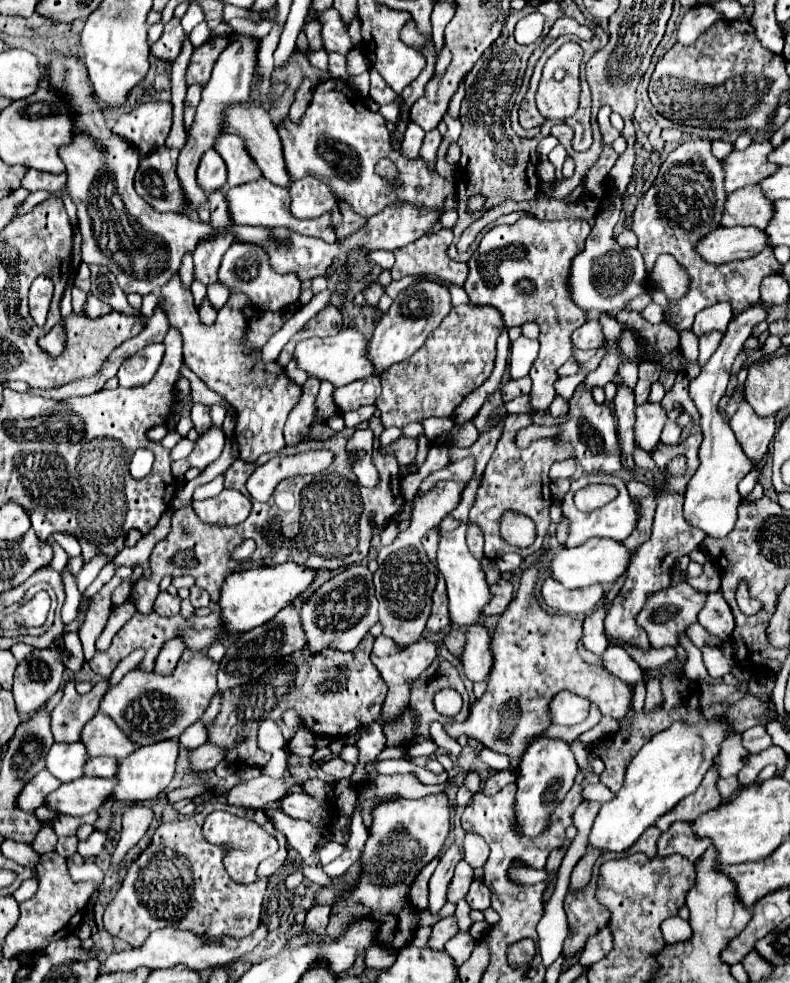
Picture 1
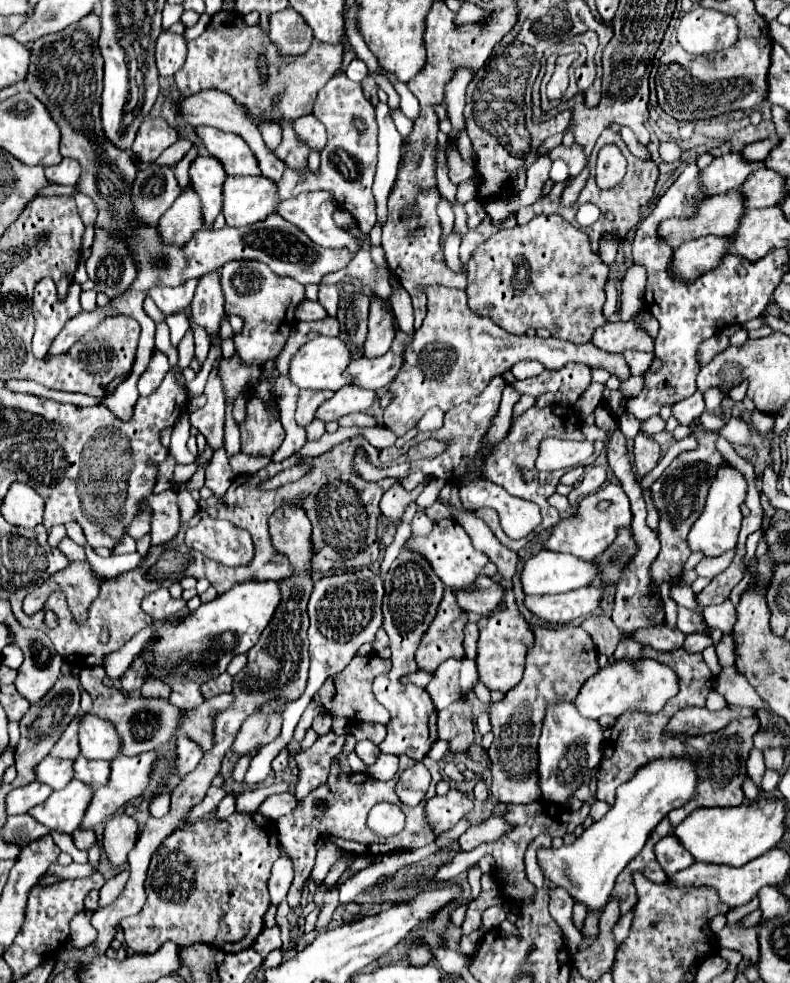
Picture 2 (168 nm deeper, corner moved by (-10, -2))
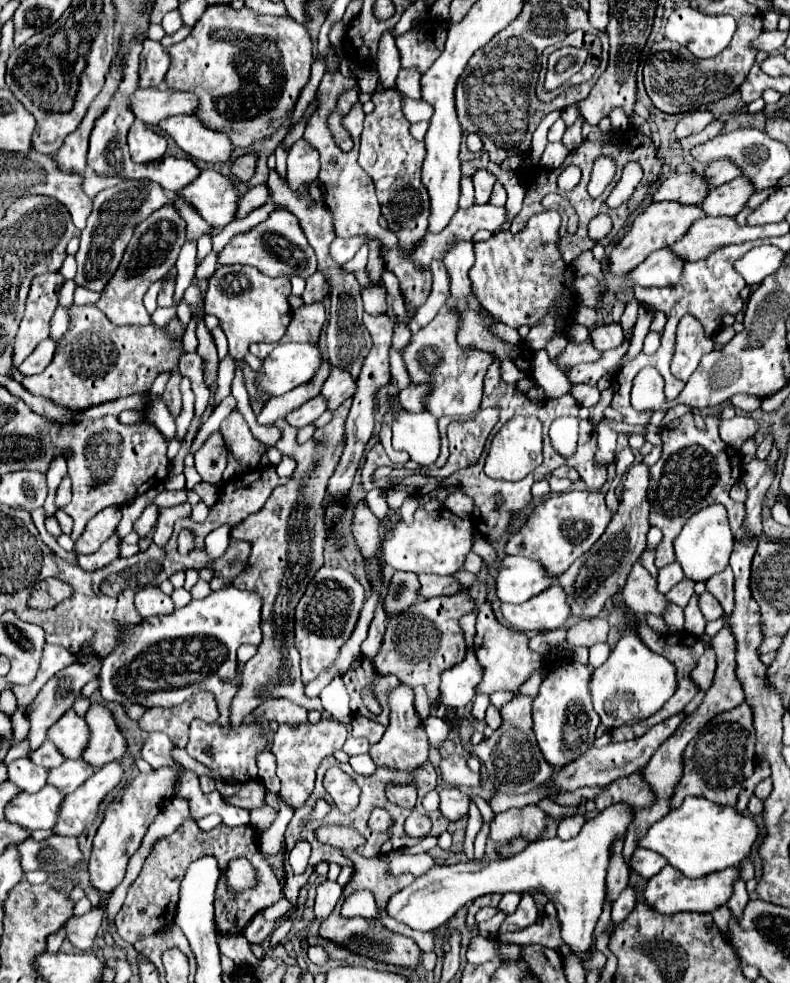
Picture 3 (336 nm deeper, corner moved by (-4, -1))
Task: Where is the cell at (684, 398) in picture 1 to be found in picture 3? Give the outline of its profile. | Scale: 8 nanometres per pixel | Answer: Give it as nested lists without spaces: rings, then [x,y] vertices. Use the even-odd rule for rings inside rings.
[[[728,567],[724,573],[718,573],[716,577],[712,577],[706,583],[706,589],[720,601],[726,615],[730,615],[734,609],[734,575],[732,575],[732,569]]]

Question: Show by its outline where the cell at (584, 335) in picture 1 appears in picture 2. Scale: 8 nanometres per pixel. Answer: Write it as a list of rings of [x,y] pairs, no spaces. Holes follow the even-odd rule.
[[[638,316],[628,322],[606,322],[592,334],[592,344],[604,352],[624,352],[628,348],[654,352],[654,340],[638,326]]]

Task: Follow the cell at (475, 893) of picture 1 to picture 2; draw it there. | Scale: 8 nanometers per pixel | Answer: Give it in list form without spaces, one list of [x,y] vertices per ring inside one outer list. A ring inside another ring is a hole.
[[[476,864],[468,869],[468,882],[471,887],[471,893],[474,898],[478,897],[478,894],[482,892],[480,879],[482,877],[482,872],[479,866]]]

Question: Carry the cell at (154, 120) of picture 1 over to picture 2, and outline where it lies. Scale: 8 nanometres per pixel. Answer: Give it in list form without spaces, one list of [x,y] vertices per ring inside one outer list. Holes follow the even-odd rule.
[[[148,118],[140,124],[130,150],[140,162],[150,164],[176,140],[178,132],[164,118]]]

